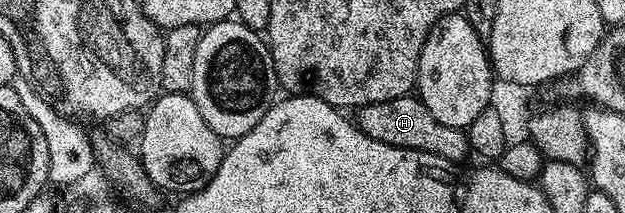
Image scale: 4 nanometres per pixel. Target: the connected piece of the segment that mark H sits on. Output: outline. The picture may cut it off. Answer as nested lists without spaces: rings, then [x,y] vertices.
[[[408,94],[401,98],[389,98],[389,102],[373,102],[358,109],[357,123],[369,138],[377,142],[385,142],[389,146],[421,150],[425,154],[437,154],[437,158],[463,162],[466,156],[472,155],[471,144],[467,140],[464,129],[445,126],[445,122],[437,122],[433,114],[420,102],[418,95]]]

